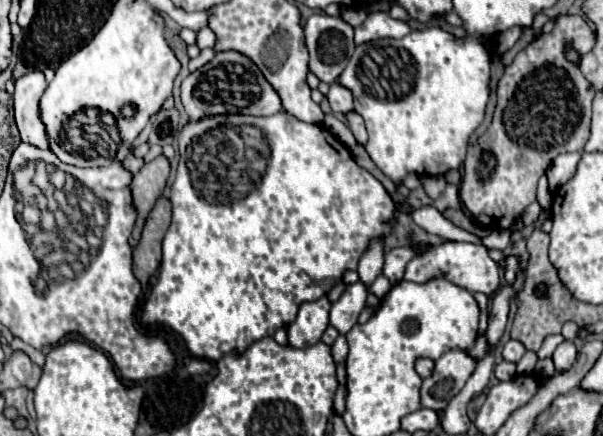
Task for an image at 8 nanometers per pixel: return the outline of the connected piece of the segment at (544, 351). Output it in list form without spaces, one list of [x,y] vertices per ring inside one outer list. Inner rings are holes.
[[[548,335],[548,337],[544,339],[544,343],[542,343],[542,349],[538,351],[538,357],[540,357],[540,359],[548,359],[548,357],[552,357],[556,345],[562,343],[562,339],[564,339],[562,335]]]

